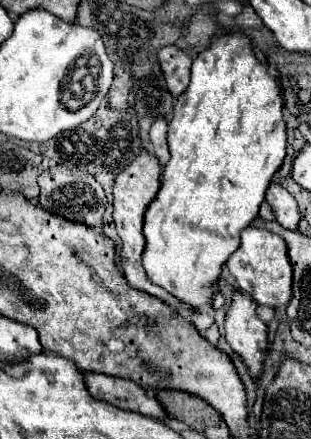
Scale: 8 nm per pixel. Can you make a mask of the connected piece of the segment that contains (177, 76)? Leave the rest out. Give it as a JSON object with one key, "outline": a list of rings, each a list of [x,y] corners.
{"outline":[[[165,46],[159,52],[159,66],[165,78],[165,84],[169,88],[169,92],[177,98],[189,84],[189,68],[191,68],[193,58],[177,48],[177,46]]]}

